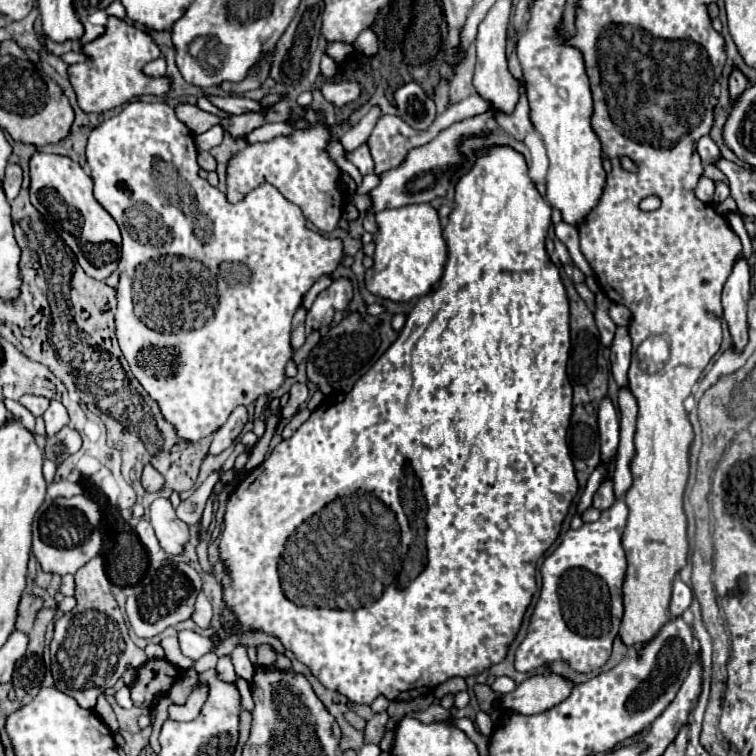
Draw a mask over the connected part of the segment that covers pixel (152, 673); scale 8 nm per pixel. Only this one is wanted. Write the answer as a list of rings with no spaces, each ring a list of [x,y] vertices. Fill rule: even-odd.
[[[149,660],[145,662],[139,672],[137,680],[131,684],[131,700],[139,708],[149,708],[155,694],[165,694],[171,690],[171,684],[181,674],[179,668],[175,668],[167,660]]]

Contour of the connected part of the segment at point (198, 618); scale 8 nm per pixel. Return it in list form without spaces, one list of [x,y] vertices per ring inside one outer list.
[[[199,594],[197,596],[197,602],[195,602],[195,614],[193,614],[193,622],[199,626],[199,628],[209,628],[211,626],[211,620],[213,620],[213,608],[211,608],[211,602],[207,600],[205,594]]]

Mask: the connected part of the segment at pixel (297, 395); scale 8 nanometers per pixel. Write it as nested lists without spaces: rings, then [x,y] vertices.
[[[295,383],[289,391],[289,400],[282,410],[283,419],[292,417],[299,406],[309,399],[308,386],[305,383]]]

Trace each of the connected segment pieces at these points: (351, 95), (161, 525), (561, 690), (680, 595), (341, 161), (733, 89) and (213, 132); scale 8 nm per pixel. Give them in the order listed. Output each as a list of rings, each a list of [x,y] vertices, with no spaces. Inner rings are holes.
[[[329,82],[329,84],[325,84],[321,88],[321,92],[323,92],[327,102],[331,102],[337,108],[341,108],[347,102],[353,102],[359,96],[361,88],[359,88],[357,82]]]
[[[157,498],[151,504],[149,522],[153,524],[157,540],[167,554],[171,556],[183,554],[185,544],[189,542],[189,526],[177,518],[175,508],[171,506],[169,500]]]
[[[537,674],[521,682],[513,692],[505,694],[505,708],[519,714],[539,714],[569,698],[573,686],[571,680],[559,674]]]
[[[675,578],[675,582],[673,582],[673,596],[671,596],[671,608],[669,608],[671,618],[681,616],[689,608],[691,600],[693,600],[691,588],[685,582],[681,582],[679,578]]]
[[[329,140],[329,144],[327,144],[327,154],[329,154],[329,158],[339,166],[339,170],[343,170],[345,174],[349,174],[355,182],[357,182],[357,186],[361,184],[361,174],[359,174],[359,170],[347,160],[347,156],[345,156],[345,150],[343,150],[343,144],[339,142],[339,140]]]
[[[733,68],[731,70],[731,76],[729,76],[729,92],[731,92],[731,98],[735,100],[745,88],[747,88],[747,78],[743,76],[743,72],[739,68]]]
[[[215,125],[203,134],[195,135],[195,142],[199,152],[209,151],[219,145],[223,139],[225,130],[220,125]]]

